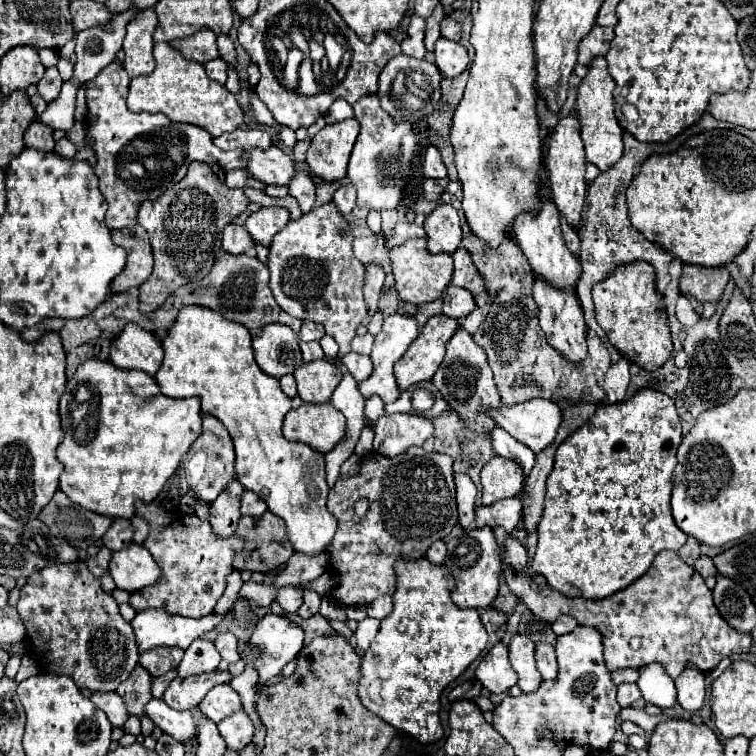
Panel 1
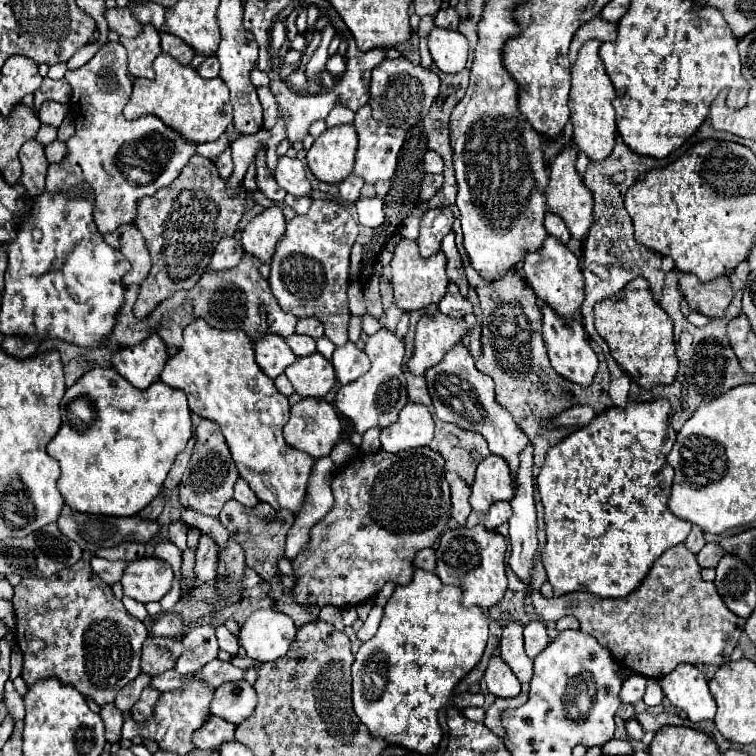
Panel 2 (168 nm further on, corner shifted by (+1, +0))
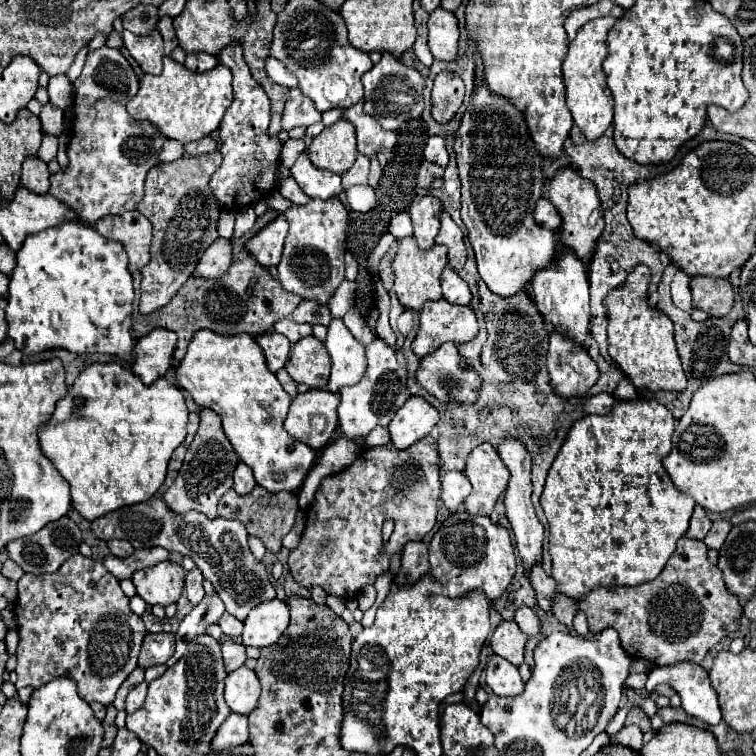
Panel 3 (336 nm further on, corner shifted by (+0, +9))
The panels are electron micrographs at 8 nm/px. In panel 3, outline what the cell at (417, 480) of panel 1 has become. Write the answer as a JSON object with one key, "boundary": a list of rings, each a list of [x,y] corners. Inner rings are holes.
{"boundary":[[[426,436],[408,450],[398,450],[394,444],[364,450],[352,466],[324,478],[308,510],[304,534],[288,556],[296,582],[304,588],[322,586],[328,594],[346,600],[354,598],[366,584],[374,584],[376,576],[388,570],[394,552],[410,540],[422,540],[436,524],[438,472],[436,440]],[[386,518],[392,518],[396,528],[384,542],[382,524]]]}

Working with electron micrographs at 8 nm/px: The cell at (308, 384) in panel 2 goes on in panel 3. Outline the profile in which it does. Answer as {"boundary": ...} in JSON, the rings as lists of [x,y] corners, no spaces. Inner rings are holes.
{"boundary":[[[306,336],[292,344],[290,358],[286,362],[288,374],[298,382],[312,388],[324,388],[328,384],[330,376],[330,356],[324,348],[324,342],[320,342],[314,336]]]}

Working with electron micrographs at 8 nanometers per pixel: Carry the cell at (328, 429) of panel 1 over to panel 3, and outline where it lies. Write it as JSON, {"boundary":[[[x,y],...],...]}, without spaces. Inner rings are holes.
{"boundary":[[[308,390],[292,400],[284,428],[314,450],[326,446],[338,426],[340,396],[328,390]]]}

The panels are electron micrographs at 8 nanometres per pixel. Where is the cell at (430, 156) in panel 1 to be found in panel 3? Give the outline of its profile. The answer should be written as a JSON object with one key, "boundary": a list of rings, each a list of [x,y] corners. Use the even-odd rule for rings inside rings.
{"boundary":[[[430,136],[430,140],[426,142],[426,148],[424,148],[424,156],[426,156],[426,160],[446,168],[448,166],[448,152],[444,146],[444,138]]]}

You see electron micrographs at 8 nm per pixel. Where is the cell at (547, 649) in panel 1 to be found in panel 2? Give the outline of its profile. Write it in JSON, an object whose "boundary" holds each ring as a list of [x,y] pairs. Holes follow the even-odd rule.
{"boundary":[[[531,621],[529,625],[525,625],[523,635],[525,635],[525,651],[529,659],[535,659],[549,645],[549,635],[541,621]]]}

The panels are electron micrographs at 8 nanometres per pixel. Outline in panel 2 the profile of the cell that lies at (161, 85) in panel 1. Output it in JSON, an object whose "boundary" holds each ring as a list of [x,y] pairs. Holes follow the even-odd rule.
{"boundary":[[[161,53],[153,61],[155,79],[137,79],[133,83],[133,93],[123,109],[127,119],[137,119],[141,115],[157,115],[165,125],[177,129],[187,141],[205,143],[219,139],[227,125],[231,123],[231,103],[227,85],[217,79],[203,79],[193,67],[181,65],[175,57]]]}

